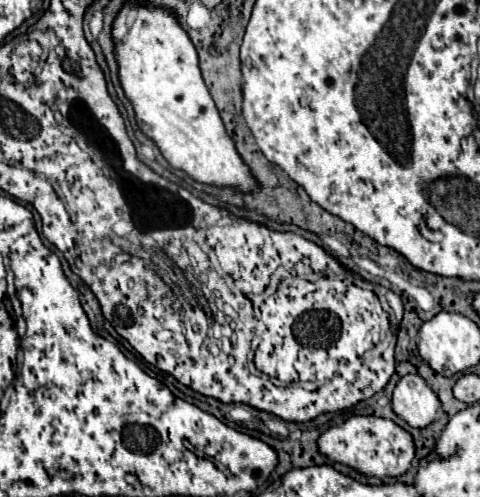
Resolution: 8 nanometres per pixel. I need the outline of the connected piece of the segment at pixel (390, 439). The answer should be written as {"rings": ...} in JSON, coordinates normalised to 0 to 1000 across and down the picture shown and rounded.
{"rings":[[[729,837],[717,853],[679,865],[663,881],[663,901],[688,926],[725,934],[767,958],[788,958],[788,962],[838,958],[854,942],[863,918],[858,877],[817,845],[783,837]]]}

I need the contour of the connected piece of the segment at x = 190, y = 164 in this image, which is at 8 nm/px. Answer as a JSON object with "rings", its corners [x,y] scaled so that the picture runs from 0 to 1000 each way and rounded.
{"rings":[[[263,8],[238,40],[233,72],[250,129],[250,169],[279,209],[292,262],[329,290],[342,318],[413,366],[525,382],[529,358],[467,262],[417,153],[404,89],[363,28],[338,16]]]}

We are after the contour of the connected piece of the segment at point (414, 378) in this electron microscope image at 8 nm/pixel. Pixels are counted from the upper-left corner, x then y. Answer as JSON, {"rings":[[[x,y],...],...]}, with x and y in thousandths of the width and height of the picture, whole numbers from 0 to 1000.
{"rings":[[[850,753],[821,781],[817,821],[854,857],[883,861],[908,845],[917,805],[871,753]]]}

